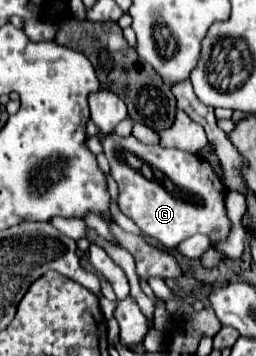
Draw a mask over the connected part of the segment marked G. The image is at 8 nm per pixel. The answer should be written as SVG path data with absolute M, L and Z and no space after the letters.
M102 133L98 139L110 163L110 175L118 183L120 211L162 249L174 251L184 239L196 233L210 235L212 245L228 235L230 221L224 207L226 187L206 159L176 147L146 145L134 135L120 137L116 133Z

